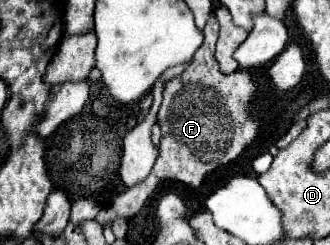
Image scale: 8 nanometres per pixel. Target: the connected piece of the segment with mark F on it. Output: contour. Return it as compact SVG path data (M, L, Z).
M210 16L204 28L204 44L196 50L192 64L186 72L170 78L164 86L164 100L158 112L158 124L162 128L160 158L146 180L128 188L112 202L112 206L103 207L98 212L94 218L98 224L114 218L136 216L160 180L178 180L198 188L208 172L236 160L256 138L260 122L250 112L250 104L258 98L258 90L246 70L236 70L234 74L222 74L218 70L218 62L214 58L216 38L218 22Z

